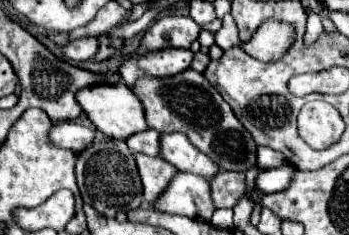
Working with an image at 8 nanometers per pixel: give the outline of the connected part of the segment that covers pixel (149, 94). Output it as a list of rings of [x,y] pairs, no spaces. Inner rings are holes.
[[[194,69],[182,73],[182,83],[170,83],[170,79],[140,79],[132,91],[142,99],[146,109],[146,121],[152,129],[162,133],[182,131],[192,145],[206,153],[214,163],[218,163],[220,175],[210,179],[212,199],[216,207],[234,207],[246,195],[246,175],[234,171],[248,171],[256,167],[256,143],[252,135],[242,127],[242,123],[232,113],[230,105],[212,87],[206,77]]]

